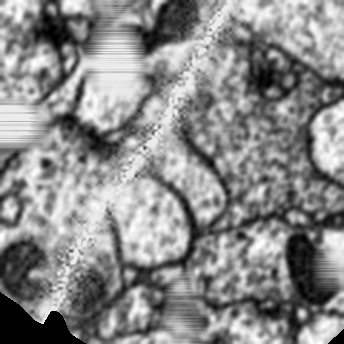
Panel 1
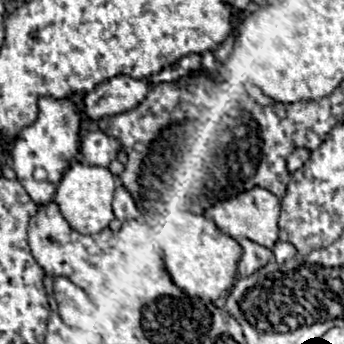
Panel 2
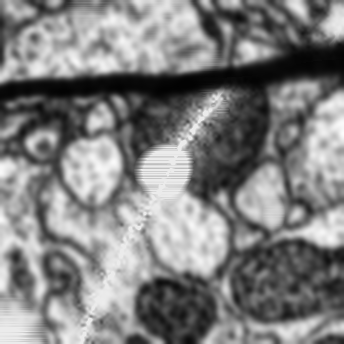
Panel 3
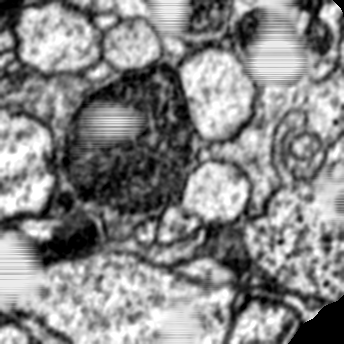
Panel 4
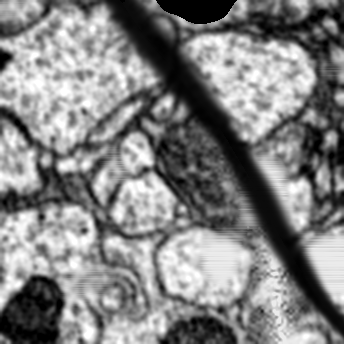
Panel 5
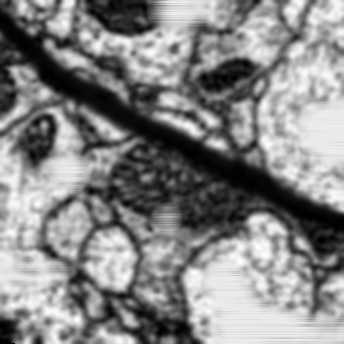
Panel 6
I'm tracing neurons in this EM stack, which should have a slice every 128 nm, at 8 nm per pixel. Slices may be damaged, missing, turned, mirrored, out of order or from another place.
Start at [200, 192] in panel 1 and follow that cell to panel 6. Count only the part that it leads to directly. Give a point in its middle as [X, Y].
[65, 231]

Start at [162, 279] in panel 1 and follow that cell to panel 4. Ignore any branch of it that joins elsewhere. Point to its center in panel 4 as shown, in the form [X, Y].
[97, 167]

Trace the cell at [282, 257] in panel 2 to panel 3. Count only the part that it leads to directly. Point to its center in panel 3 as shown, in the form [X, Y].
[298, 213]

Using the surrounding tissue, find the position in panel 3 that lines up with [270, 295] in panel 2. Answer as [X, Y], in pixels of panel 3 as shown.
[269, 277]

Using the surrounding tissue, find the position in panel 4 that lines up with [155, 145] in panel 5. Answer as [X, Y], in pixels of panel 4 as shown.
[159, 218]

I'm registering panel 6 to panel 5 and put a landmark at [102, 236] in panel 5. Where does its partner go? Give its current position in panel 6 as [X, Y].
[166, 87]

